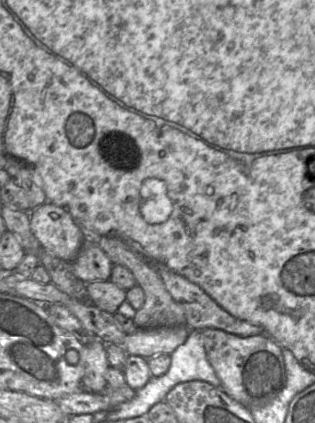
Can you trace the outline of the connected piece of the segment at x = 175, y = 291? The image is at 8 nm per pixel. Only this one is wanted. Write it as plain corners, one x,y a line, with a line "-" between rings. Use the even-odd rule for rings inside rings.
157,267
157,272
172,298
182,306
186,315
186,326
190,330
215,328
242,337
265,334
261,327
232,316
218,305
200,286
184,276
162,267

